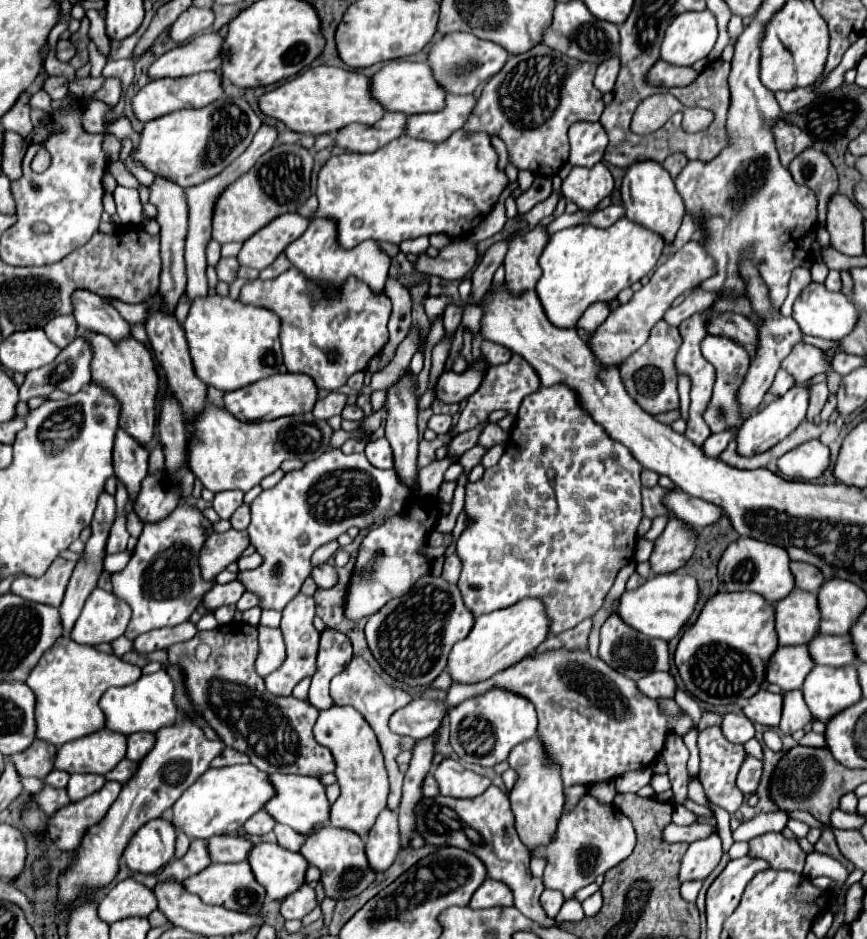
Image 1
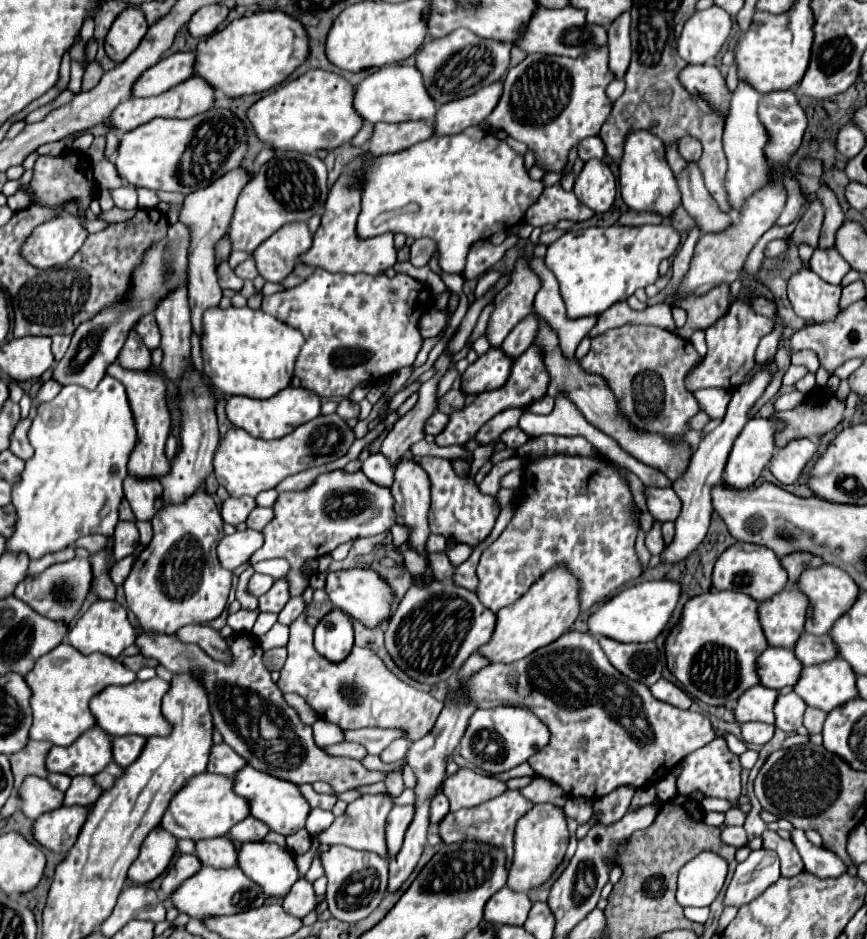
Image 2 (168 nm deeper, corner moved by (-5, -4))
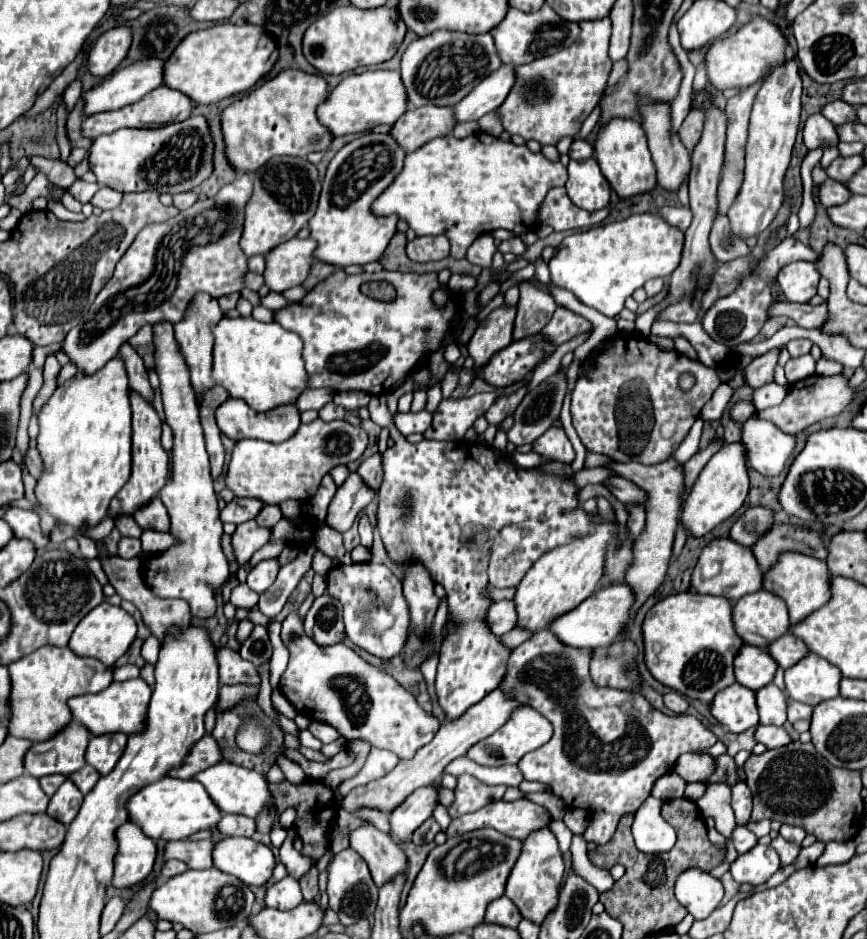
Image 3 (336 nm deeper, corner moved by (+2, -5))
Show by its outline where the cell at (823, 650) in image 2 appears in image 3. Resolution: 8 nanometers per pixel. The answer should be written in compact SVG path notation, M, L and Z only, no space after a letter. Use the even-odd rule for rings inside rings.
M791 633L781 635L777 641L773 641L767 647L767 653L777 661L777 665L781 669L787 669L793 663L797 663L801 657L805 657L807 651L809 649L805 649L805 643L801 639L797 639L797 637L793 637Z

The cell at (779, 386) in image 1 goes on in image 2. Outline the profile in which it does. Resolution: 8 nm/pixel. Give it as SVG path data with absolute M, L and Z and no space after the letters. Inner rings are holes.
M790 366L790 370L786 372L784 376L784 386L794 386L800 378L804 378L808 374L806 368L800 368L800 366Z

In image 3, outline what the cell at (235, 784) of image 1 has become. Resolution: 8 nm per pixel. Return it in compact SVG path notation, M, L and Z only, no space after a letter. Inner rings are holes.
M163 777L145 785L141 791L129 797L125 803L129 811L129 821L137 823L151 839L163 841L179 841L187 839L201 829L211 829L221 819L221 813L213 807L211 797L207 795L205 787L197 781L183 781L173 777Z

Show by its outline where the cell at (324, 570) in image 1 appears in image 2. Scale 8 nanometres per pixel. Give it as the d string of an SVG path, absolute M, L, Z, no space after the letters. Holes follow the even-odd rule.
M350 568L350 570L328 572L328 576L326 576L326 594L328 594L328 598L334 606L348 612L352 618L356 618L358 622L362 622L370 628L382 624L392 614L392 610L390 610L392 592L378 578L378 574L370 568Z

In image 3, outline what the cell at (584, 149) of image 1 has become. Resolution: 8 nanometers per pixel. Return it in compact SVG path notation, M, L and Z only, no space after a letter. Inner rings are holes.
M575 137L575 141L573 141L571 147L569 147L569 157L581 161L581 159L589 159L591 155L593 155L593 147L591 147L585 139Z

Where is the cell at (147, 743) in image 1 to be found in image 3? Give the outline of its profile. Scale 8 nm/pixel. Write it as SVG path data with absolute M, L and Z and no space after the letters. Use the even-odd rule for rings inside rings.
M109 733L105 737L91 737L89 747L85 753L85 761L97 769L99 775L111 773L111 769L117 765L119 757L125 751L127 737L125 733Z

